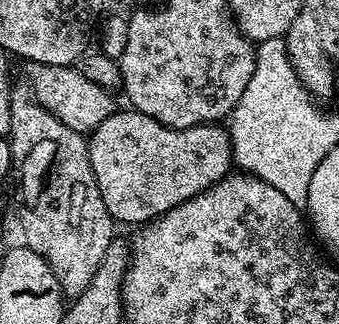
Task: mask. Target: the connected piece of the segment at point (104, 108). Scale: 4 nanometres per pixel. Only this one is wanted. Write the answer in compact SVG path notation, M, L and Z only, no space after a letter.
M26 62L24 67L25 75L29 78L27 86L33 92L34 99L41 102L43 109L59 117L59 121L63 121L67 129L91 133L99 125L103 125L107 117L113 115L114 96L107 89L94 85L92 81L87 81L87 77L83 77L83 73L79 73L76 66L64 67L63 65Z

